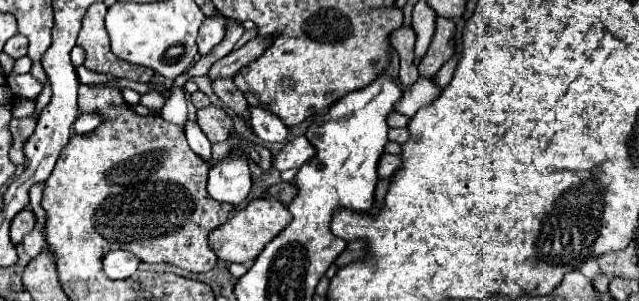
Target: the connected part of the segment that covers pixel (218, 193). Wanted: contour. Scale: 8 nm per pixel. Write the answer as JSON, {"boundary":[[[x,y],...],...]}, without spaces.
{"boundary":[[[234,151],[208,173],[208,193],[220,203],[242,203],[252,187],[248,159],[242,151]]]}

